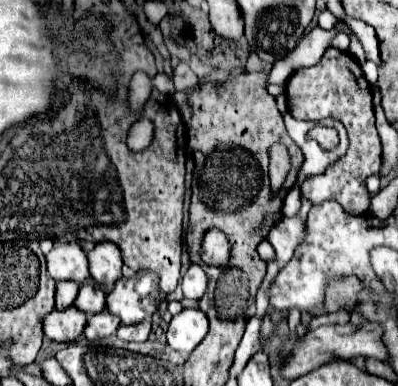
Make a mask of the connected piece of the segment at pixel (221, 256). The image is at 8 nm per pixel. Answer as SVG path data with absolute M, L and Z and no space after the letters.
M217 228L209 229L202 242L201 259L210 266L226 267L231 257L229 239Z

